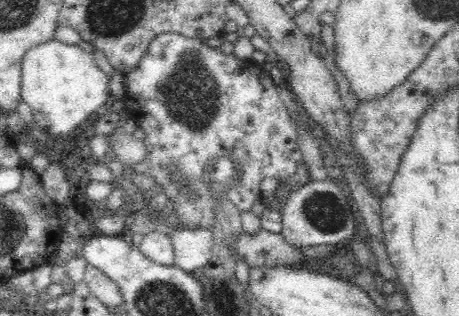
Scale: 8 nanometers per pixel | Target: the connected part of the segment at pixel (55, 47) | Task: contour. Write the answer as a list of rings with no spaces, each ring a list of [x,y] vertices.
[[[56,39],[36,44],[24,52],[20,62],[20,73],[22,76],[20,76],[19,98],[32,110],[37,127],[47,131],[50,136],[64,134],[70,137],[72,130],[81,126],[87,117],[91,118],[96,108],[110,101],[108,78],[96,65],[93,53],[86,52],[78,44],[62,43]]]

